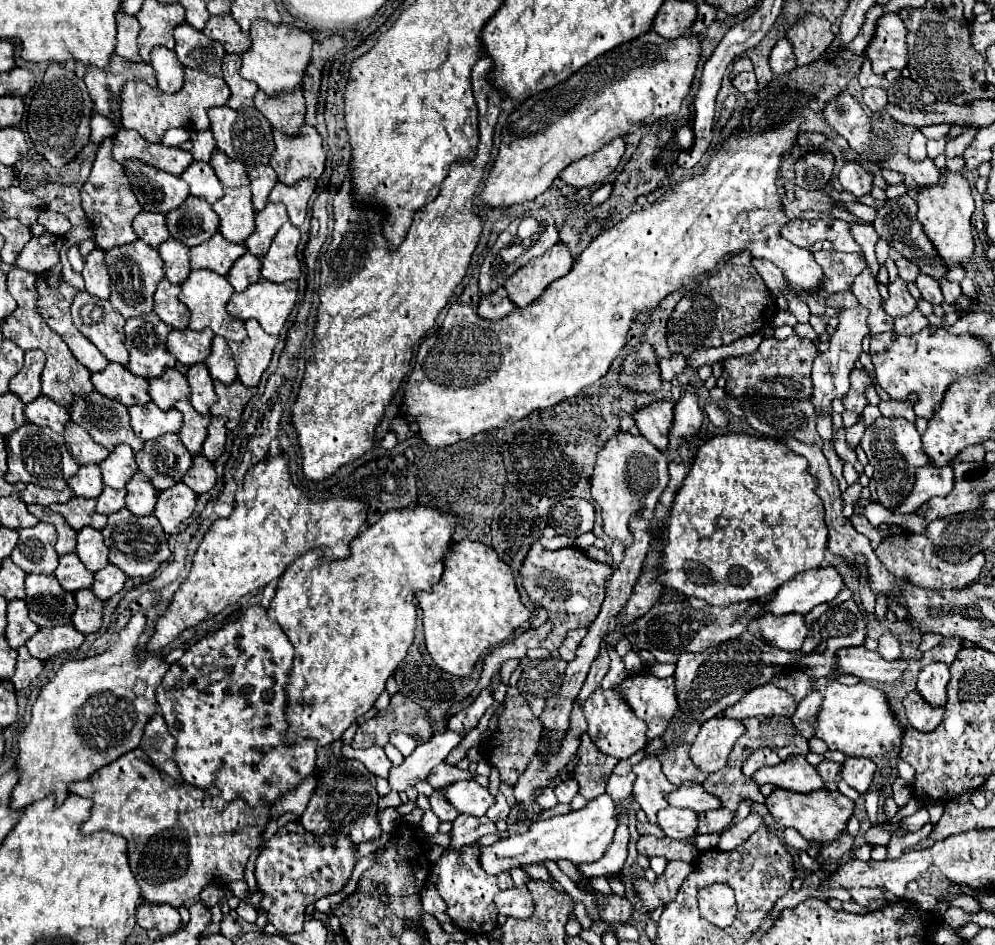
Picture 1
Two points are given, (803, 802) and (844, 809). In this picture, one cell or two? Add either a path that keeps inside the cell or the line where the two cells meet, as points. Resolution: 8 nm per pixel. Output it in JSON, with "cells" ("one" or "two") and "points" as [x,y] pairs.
{"cells":"one","points":[[814,804],[844,812]]}

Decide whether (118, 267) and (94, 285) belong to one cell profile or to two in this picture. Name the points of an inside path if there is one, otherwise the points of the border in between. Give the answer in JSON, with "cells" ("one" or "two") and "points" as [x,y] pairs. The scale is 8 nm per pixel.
{"cells":"two","points":[[104,250],[105,265],[107,265],[107,269],[110,275],[109,300]]}

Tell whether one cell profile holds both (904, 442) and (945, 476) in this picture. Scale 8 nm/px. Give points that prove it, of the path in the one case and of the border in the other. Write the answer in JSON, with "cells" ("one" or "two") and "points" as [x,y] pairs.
{"cells":"two","points":[[893,512],[899,506],[899,503],[902,503],[903,499],[910,495],[911,489],[915,486],[915,475],[918,468],[930,464]]}

